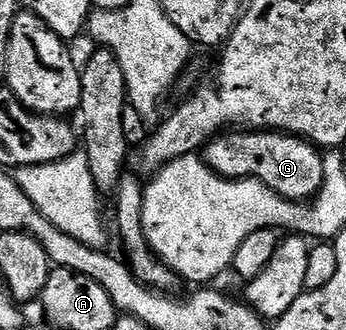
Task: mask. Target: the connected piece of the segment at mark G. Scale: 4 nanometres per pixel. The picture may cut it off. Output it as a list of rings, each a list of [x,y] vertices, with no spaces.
[[[278,130],[223,132],[211,139],[201,157],[209,169],[223,178],[256,178],[273,192],[291,202],[306,202],[315,197],[323,183],[323,154],[306,138]]]

